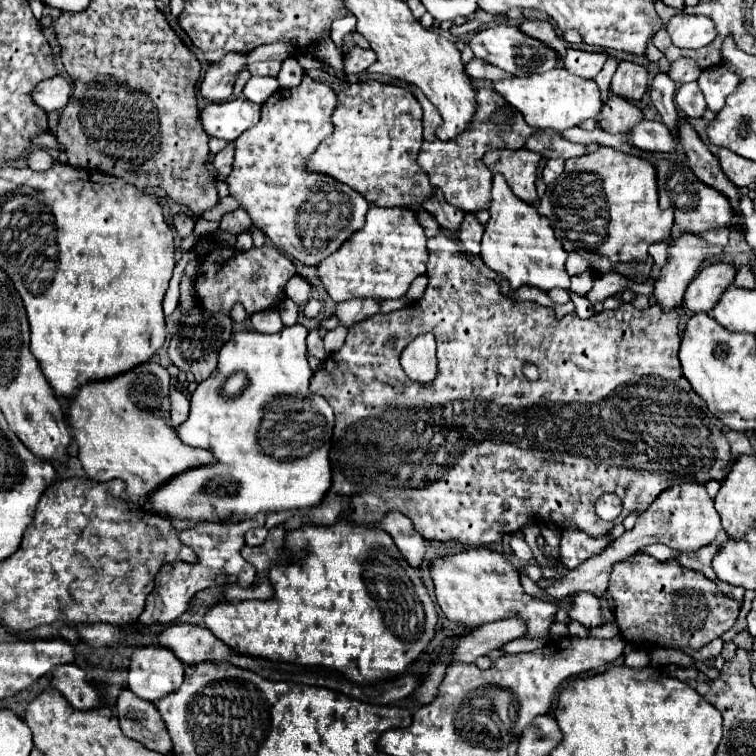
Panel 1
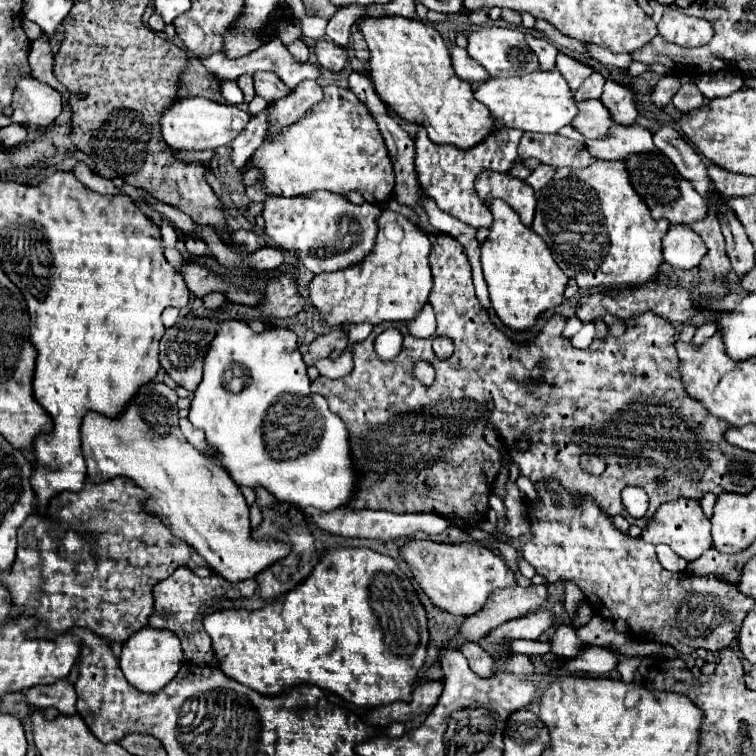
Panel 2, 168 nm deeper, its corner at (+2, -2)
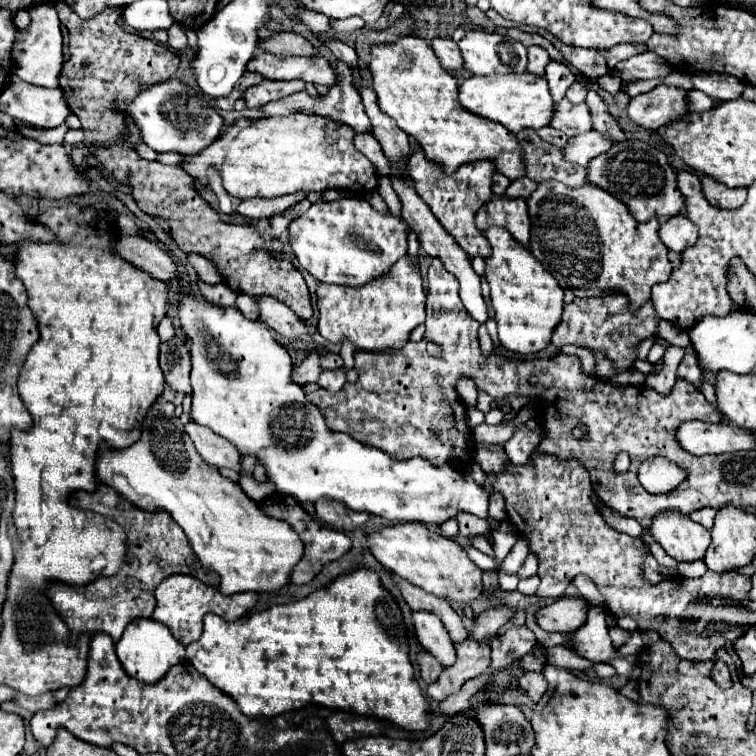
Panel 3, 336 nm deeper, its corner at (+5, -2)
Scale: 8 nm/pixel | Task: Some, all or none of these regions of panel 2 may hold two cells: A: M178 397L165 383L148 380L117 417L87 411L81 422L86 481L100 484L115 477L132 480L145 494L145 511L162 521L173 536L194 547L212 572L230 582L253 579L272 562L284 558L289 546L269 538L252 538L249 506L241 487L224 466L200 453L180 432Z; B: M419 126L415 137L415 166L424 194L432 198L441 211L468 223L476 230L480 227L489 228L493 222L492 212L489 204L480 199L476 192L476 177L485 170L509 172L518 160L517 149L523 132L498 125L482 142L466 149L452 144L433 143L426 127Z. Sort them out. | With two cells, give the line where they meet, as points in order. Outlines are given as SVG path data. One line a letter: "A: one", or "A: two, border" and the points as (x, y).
A: one
B: one

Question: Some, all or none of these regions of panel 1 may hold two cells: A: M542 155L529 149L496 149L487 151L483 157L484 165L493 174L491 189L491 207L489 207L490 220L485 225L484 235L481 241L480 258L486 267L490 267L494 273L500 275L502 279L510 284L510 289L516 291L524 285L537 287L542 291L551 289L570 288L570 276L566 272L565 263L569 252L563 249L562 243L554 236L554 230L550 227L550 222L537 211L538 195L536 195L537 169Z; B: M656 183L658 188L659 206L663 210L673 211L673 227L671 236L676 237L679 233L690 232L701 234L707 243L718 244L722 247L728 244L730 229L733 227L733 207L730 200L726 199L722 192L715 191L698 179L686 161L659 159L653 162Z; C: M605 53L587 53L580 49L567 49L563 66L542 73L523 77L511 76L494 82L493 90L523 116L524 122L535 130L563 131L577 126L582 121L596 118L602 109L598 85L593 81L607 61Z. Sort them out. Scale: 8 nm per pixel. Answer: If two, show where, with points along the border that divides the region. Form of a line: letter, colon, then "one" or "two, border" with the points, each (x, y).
A: two, border (493, 174), (500, 174), (516, 196), (524, 202), (535, 205)
B: two, border (729, 229), (726, 226), (717, 229), (711, 228), (701, 234)
C: two, border (563, 67), (574, 74), (592, 80)

